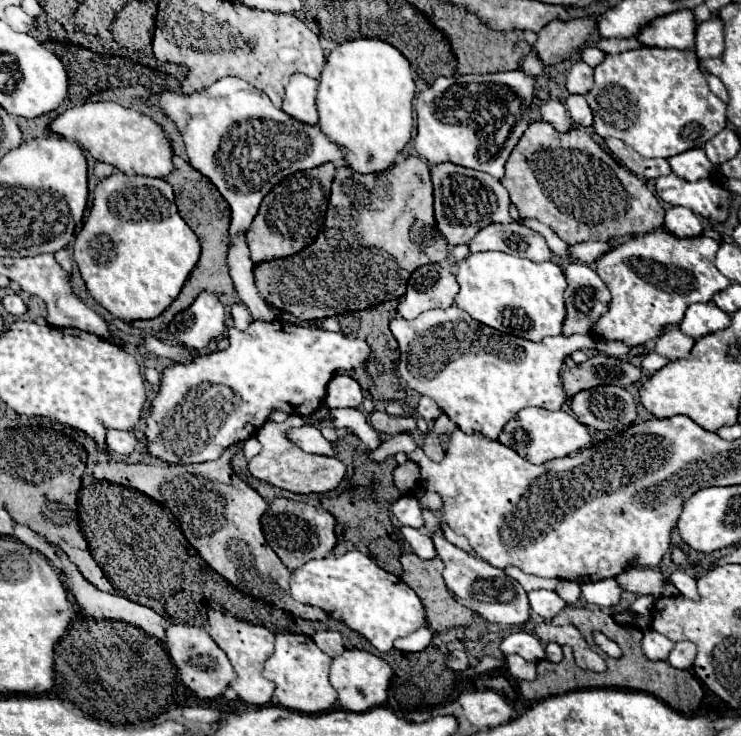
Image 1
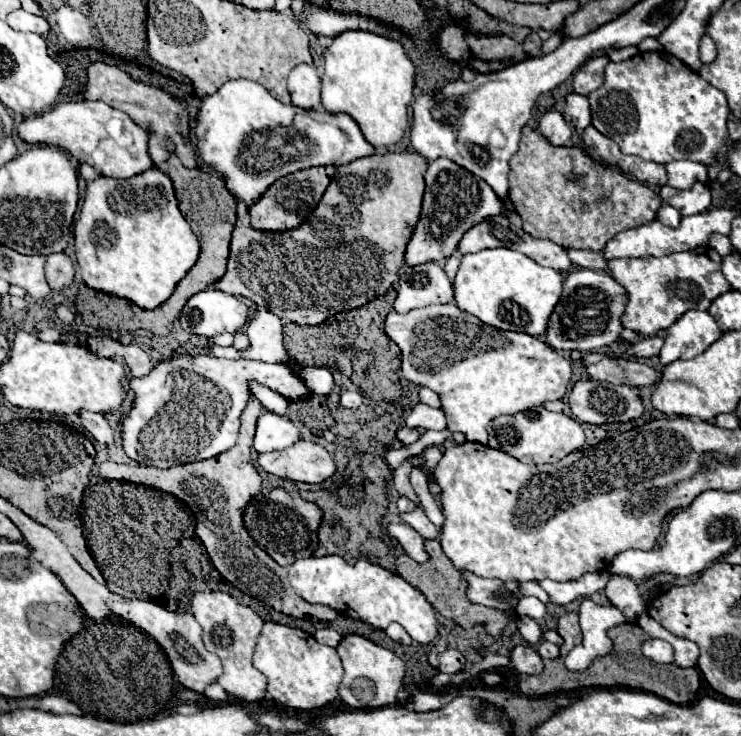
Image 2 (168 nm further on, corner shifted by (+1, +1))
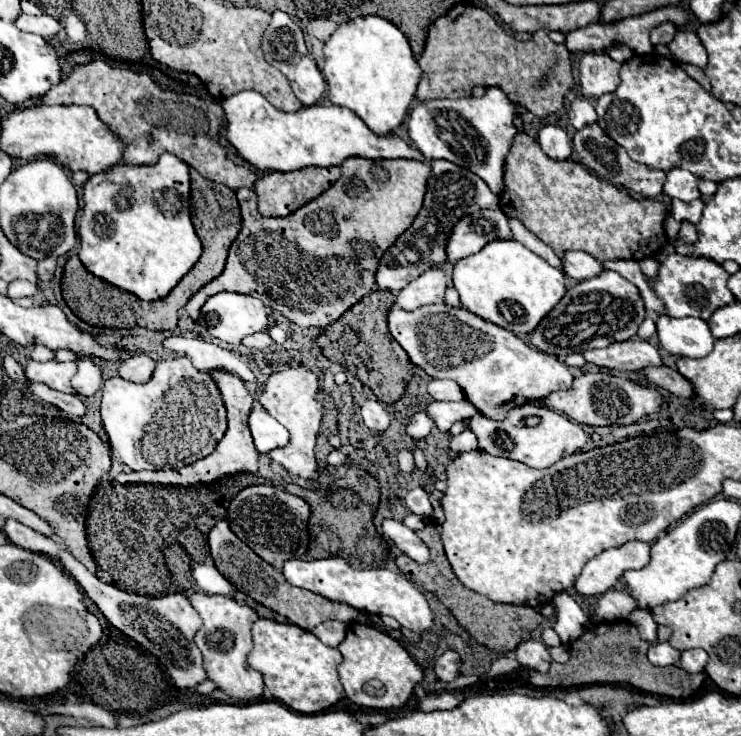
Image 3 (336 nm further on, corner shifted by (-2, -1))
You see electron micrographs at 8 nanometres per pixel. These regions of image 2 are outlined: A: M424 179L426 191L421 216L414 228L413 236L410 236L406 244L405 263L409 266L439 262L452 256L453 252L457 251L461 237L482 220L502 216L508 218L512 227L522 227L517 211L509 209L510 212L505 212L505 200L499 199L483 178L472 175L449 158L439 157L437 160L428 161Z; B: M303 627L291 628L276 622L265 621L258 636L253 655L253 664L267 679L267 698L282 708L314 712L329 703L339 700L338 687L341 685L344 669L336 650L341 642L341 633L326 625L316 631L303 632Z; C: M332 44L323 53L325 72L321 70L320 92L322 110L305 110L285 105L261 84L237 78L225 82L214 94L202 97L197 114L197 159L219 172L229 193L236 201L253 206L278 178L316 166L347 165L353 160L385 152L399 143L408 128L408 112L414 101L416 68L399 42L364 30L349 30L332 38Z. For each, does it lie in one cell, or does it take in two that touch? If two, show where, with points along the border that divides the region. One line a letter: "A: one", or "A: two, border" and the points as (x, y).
A: one
B: two, border (313, 632), (313, 636), (320, 643), (335, 648)
C: two, border (322, 109), (329, 112), (344, 112), (349, 115), (360, 129), (362, 136), (377, 151)

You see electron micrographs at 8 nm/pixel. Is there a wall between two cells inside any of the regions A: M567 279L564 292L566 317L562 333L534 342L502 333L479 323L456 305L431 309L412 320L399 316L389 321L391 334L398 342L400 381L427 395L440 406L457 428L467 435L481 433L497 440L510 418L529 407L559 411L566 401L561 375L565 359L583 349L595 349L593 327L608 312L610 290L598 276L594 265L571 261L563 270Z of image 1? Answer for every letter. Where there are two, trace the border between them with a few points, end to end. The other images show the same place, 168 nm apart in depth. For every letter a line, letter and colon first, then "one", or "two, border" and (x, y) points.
A: two, border (561, 334), (570, 336), (579, 333), (592, 336)

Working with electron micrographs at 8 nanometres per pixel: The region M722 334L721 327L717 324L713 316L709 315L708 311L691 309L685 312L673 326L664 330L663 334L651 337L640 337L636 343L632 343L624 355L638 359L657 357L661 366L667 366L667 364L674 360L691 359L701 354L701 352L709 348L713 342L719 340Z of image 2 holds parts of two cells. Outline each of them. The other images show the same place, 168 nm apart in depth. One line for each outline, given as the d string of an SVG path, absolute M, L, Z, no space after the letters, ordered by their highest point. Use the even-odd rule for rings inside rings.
M688 310L673 326L664 330L665 344L656 357L661 366L674 360L691 359L719 340L722 334L721 327L708 311Z
M663 334L651 337L640 337L636 343L632 343L624 355L638 359L653 358L659 355L664 344Z

